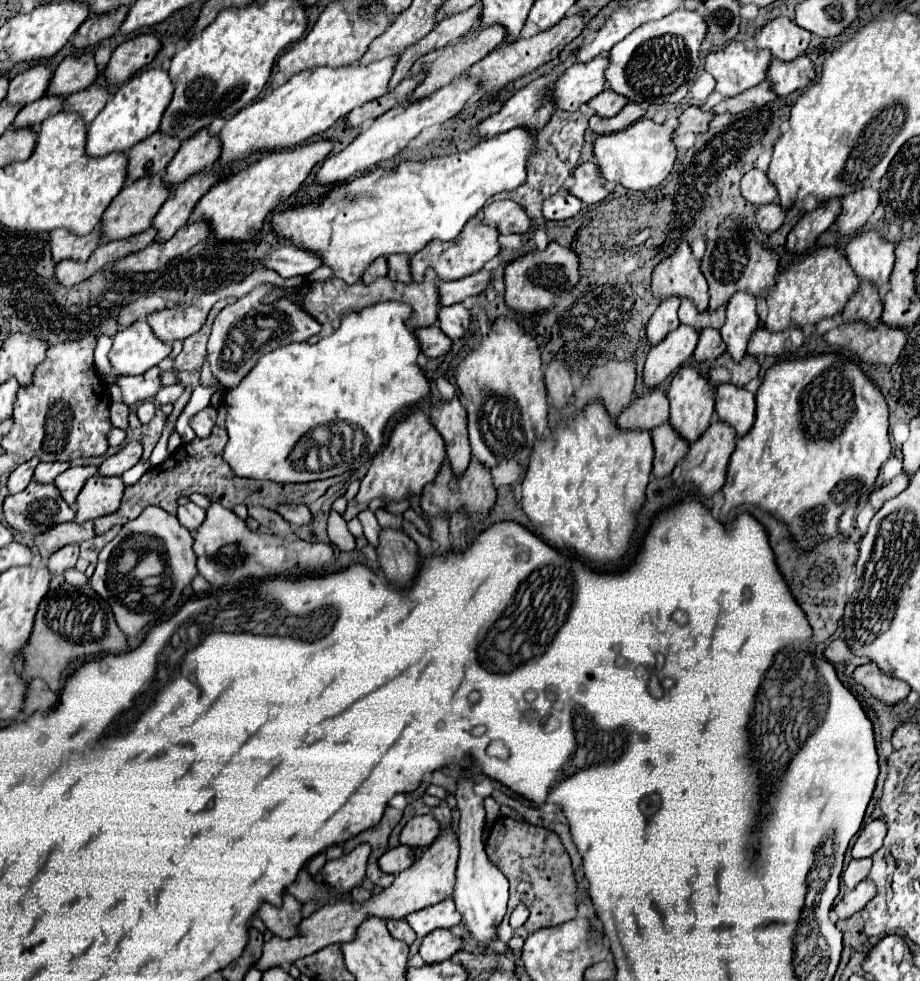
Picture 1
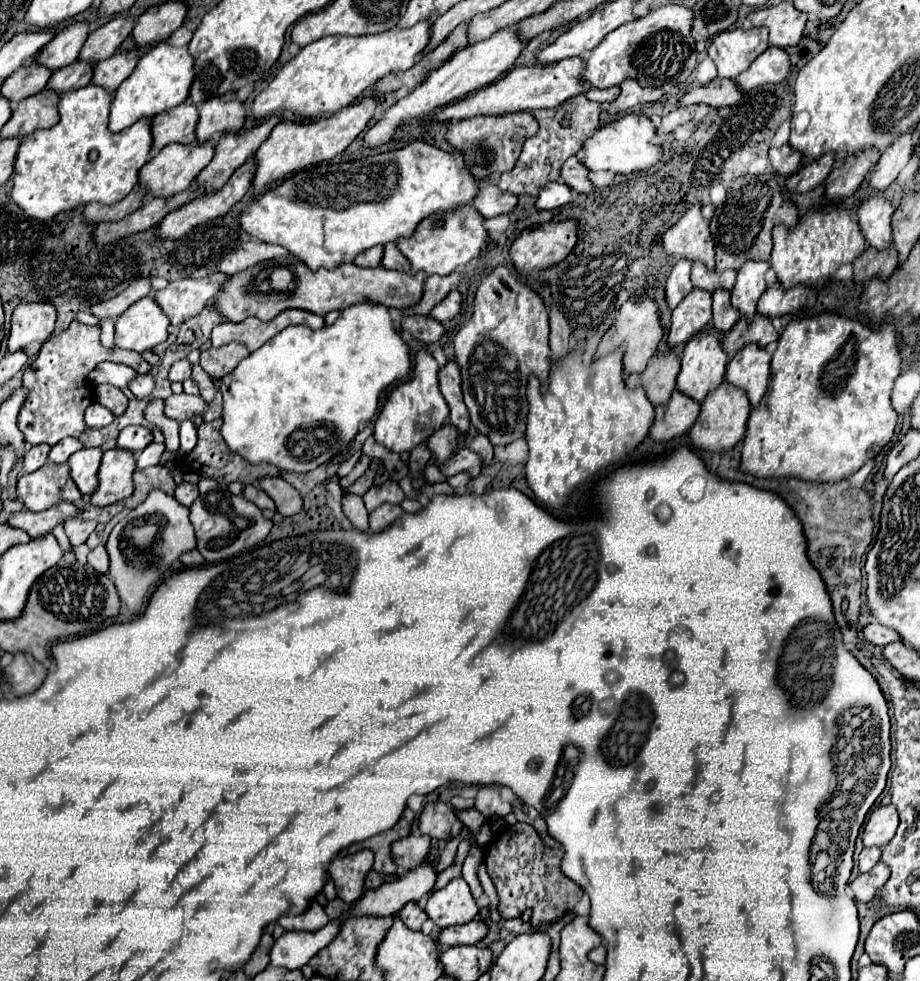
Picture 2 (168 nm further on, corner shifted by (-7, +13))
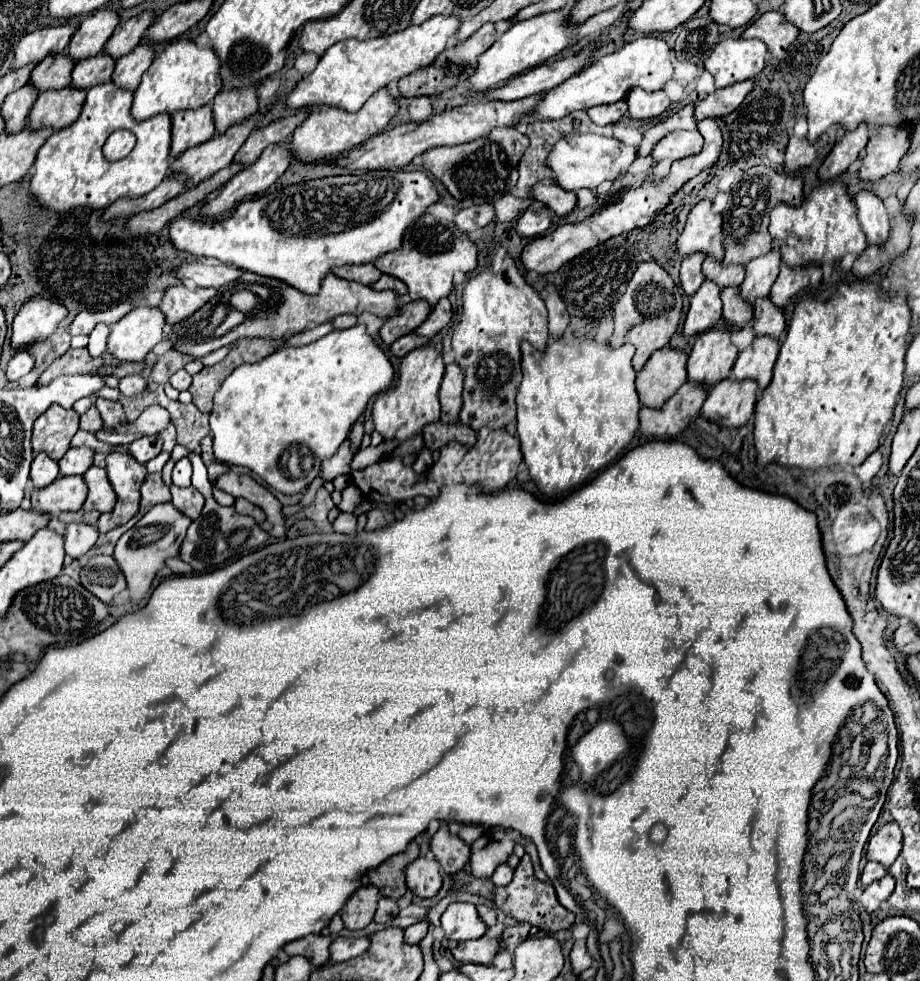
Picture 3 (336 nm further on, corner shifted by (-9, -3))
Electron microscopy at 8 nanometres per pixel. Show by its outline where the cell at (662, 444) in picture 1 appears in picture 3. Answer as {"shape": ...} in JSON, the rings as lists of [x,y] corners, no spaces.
{"shape":[[[685,382],[661,408],[641,406],[639,430],[651,438],[671,438],[679,434],[689,420],[701,410],[709,388]]]}

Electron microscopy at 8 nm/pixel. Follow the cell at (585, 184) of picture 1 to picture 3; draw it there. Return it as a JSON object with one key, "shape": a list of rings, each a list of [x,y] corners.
{"shape":[[[551,178],[535,184],[531,188],[531,198],[543,206],[547,206],[555,216],[565,216],[567,212],[573,210],[577,198],[573,192],[565,192],[563,188],[557,188],[557,184],[553,184]]]}

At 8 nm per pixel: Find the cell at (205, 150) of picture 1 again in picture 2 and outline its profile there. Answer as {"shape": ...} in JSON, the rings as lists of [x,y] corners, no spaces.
{"shape":[[[233,92],[223,96],[215,96],[207,100],[207,104],[199,106],[199,122],[197,122],[197,144],[205,144],[213,140],[217,134],[237,134],[245,122],[245,112],[241,102]]]}

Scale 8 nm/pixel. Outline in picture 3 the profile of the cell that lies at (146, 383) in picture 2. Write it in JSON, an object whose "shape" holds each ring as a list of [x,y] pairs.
{"shape":[[[129,374],[119,380],[119,390],[121,394],[127,394],[127,396],[141,394],[145,390],[145,378],[141,374]]]}

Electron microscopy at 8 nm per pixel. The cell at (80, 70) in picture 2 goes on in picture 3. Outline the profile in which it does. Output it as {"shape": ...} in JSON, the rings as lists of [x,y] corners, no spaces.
{"shape":[[[105,50],[97,56],[91,56],[87,60],[81,60],[75,70],[73,70],[73,82],[71,86],[81,88],[81,90],[89,90],[97,84],[109,82],[111,74],[113,74],[113,56],[109,56]]]}

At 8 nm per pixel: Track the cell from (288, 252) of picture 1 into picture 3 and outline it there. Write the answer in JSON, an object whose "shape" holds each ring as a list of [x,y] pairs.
{"shape":[[[183,262],[175,270],[175,274],[179,276],[179,280],[193,280],[197,286],[203,286],[203,288],[221,288],[223,284],[231,284],[243,272],[223,264],[209,266],[201,262]]]}

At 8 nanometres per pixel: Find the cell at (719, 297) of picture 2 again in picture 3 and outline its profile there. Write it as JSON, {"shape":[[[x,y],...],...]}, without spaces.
{"shape":[[[731,286],[723,288],[721,300],[723,300],[723,318],[727,326],[743,328],[753,318],[753,306],[741,298],[739,288],[731,288]]]}

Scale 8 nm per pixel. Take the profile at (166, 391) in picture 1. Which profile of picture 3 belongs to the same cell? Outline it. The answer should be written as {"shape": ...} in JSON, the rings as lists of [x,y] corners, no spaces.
{"shape":[[[179,370],[179,372],[175,372],[173,376],[171,376],[171,386],[173,388],[177,388],[177,390],[187,390],[189,386],[191,386],[191,374],[187,374],[185,370]]]}

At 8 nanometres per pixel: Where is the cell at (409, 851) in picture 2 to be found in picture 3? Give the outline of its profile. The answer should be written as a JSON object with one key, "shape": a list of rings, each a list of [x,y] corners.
{"shape":[[[417,858],[405,874],[409,890],[419,898],[433,898],[441,890],[441,868],[431,858]]]}

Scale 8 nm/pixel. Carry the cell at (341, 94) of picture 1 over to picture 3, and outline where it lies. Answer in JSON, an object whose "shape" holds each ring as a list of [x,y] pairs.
{"shape":[[[439,14],[419,26],[409,24],[405,30],[399,30],[395,34],[369,40],[341,40],[323,54],[317,68],[309,76],[305,76],[287,96],[287,106],[299,110],[305,106],[321,104],[345,108],[347,112],[357,112],[373,92],[387,86],[391,80],[399,80],[401,76],[433,64],[437,54],[445,50],[447,40],[457,34],[459,24],[461,18]]]}

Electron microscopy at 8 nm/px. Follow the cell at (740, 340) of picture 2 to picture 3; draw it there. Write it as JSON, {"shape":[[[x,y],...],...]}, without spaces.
{"shape":[[[769,296],[755,300],[755,334],[771,334],[773,338],[779,338],[785,330],[785,314],[781,308],[777,308]]]}

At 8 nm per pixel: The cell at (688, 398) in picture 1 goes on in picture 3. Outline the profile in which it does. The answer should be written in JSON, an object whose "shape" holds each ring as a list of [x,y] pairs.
{"shape":[[[709,328],[697,336],[689,354],[689,380],[713,386],[729,376],[735,358],[737,346],[731,342],[731,328]]]}

